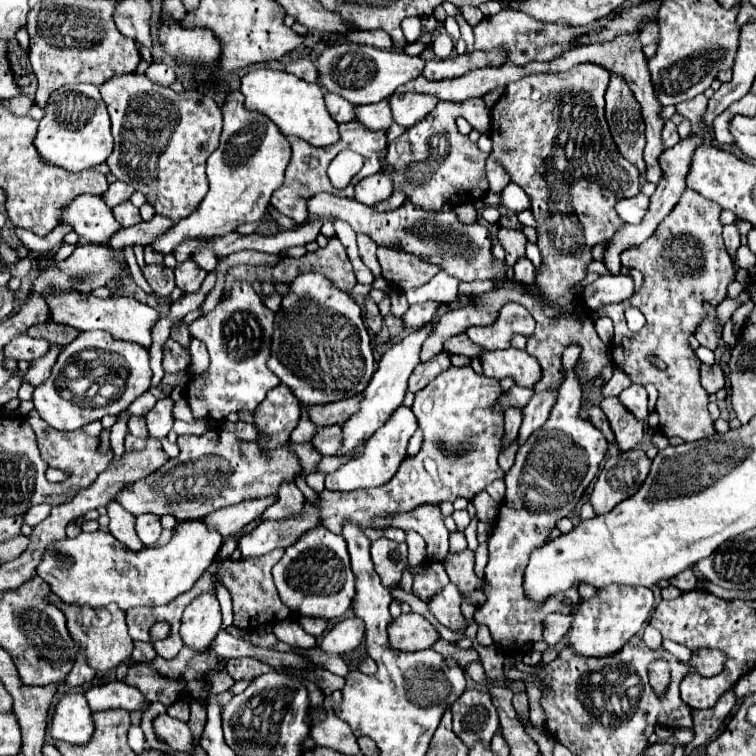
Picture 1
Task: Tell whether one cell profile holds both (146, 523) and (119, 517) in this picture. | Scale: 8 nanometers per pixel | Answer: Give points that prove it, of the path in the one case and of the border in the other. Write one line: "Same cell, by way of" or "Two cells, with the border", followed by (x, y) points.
Two cells, with the border (136, 517), (136, 523), (134, 523), (135, 530), (137, 531), (137, 536), (141, 539), (141, 542), (143, 542), (144, 547)

